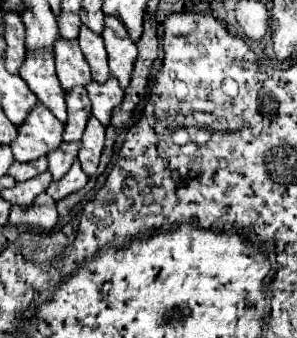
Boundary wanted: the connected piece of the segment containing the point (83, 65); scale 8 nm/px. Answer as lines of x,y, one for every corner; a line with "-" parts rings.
58,39
54,47
54,59
56,73
64,91
70,91
72,87
86,87
92,81
88,61
84,59
84,53
76,41

